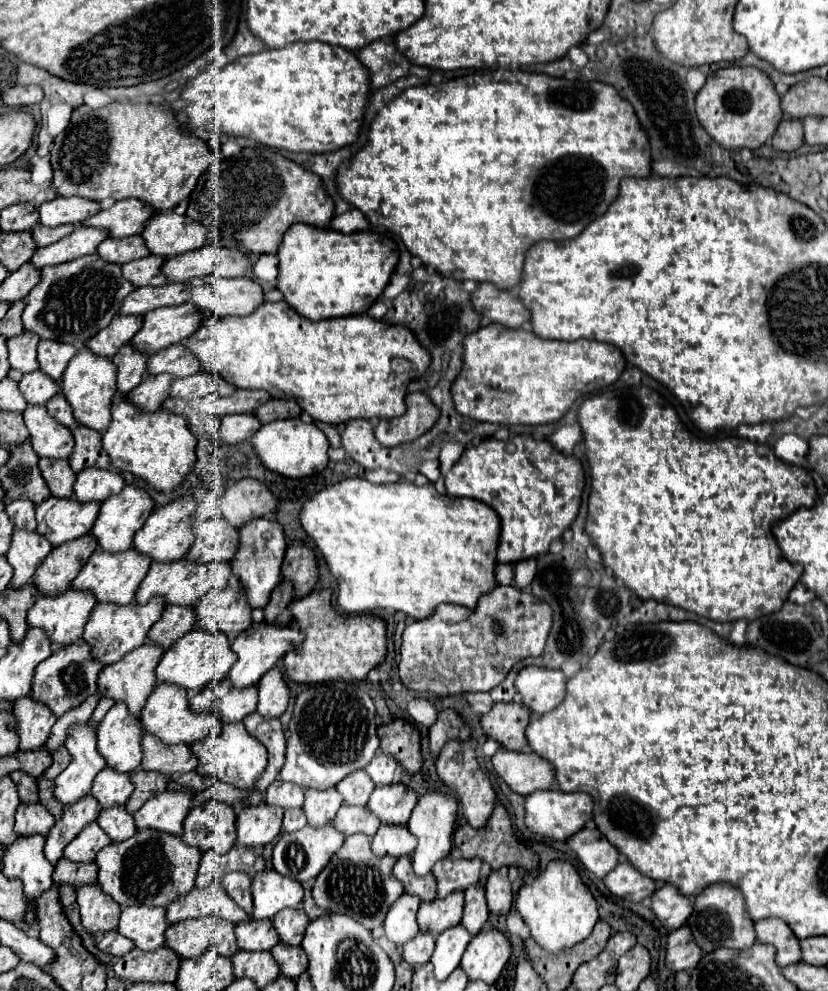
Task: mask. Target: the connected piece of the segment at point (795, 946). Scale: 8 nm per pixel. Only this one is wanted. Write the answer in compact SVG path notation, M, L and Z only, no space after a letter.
M769 918L755 922L757 940L763 944L773 944L777 948L777 964L781 968L795 964L801 960L801 946L799 938L787 928L781 918Z

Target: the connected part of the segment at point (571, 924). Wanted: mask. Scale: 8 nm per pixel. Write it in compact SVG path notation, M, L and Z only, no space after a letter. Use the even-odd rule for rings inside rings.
M551 860L531 884L523 884L517 892L515 908L521 912L531 936L547 952L559 952L579 944L591 934L595 922L599 920L597 900L587 884L583 884L575 866L565 860Z

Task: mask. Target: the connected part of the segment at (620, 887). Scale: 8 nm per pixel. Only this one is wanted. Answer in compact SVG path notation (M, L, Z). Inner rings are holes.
M627 862L617 864L603 882L609 888L611 896L631 902L643 902L657 890L657 882L653 878L641 876L641 872L637 872L637 868Z

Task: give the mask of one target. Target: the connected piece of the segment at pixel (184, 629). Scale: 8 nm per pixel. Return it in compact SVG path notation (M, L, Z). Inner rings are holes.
M165 608L163 616L151 626L147 640L169 648L177 638L193 630L195 608Z

